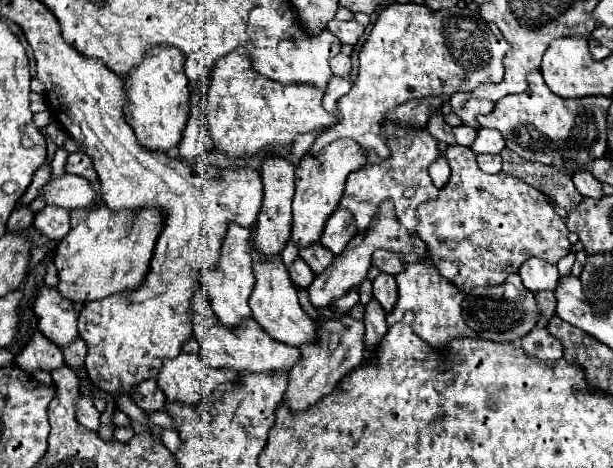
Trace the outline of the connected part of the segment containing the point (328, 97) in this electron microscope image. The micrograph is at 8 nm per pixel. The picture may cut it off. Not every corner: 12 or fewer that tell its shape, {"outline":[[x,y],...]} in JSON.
{"outline":[[331,78],[323,107],[338,113],[337,102],[351,90],[349,80]]}

